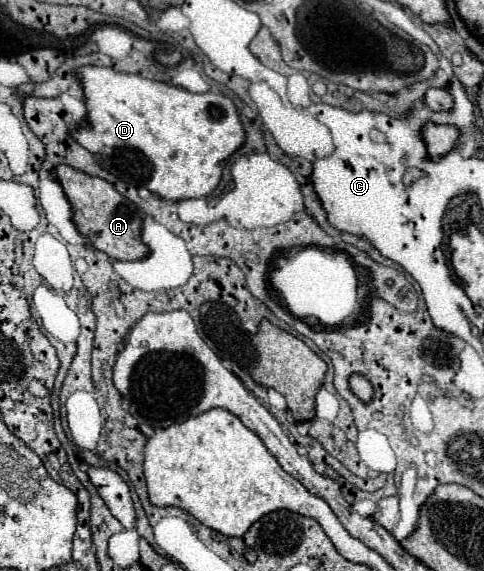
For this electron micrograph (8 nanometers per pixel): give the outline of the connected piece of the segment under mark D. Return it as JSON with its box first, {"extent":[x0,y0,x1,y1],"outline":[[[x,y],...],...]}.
{"extent":[71,65,245,201],"outline":[[[95,65],[79,67],[77,77],[85,87],[89,129],[81,127],[73,131],[71,137],[95,153],[101,165],[115,177],[135,187],[143,185],[163,199],[181,201],[213,193],[221,181],[223,163],[245,143],[245,129],[239,119],[239,111],[233,99],[223,93],[209,91],[199,95],[181,87],[145,79],[141,75],[125,75]]]}

